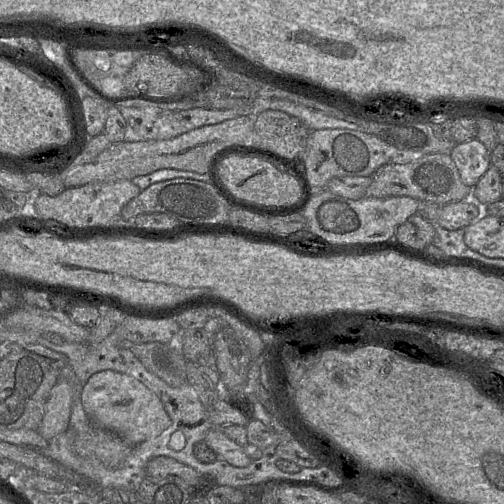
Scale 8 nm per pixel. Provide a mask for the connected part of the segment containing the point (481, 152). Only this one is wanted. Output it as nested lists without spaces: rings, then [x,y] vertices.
[[[476,138],[455,144],[450,151],[450,157],[461,181],[471,189],[491,166],[491,152]]]

